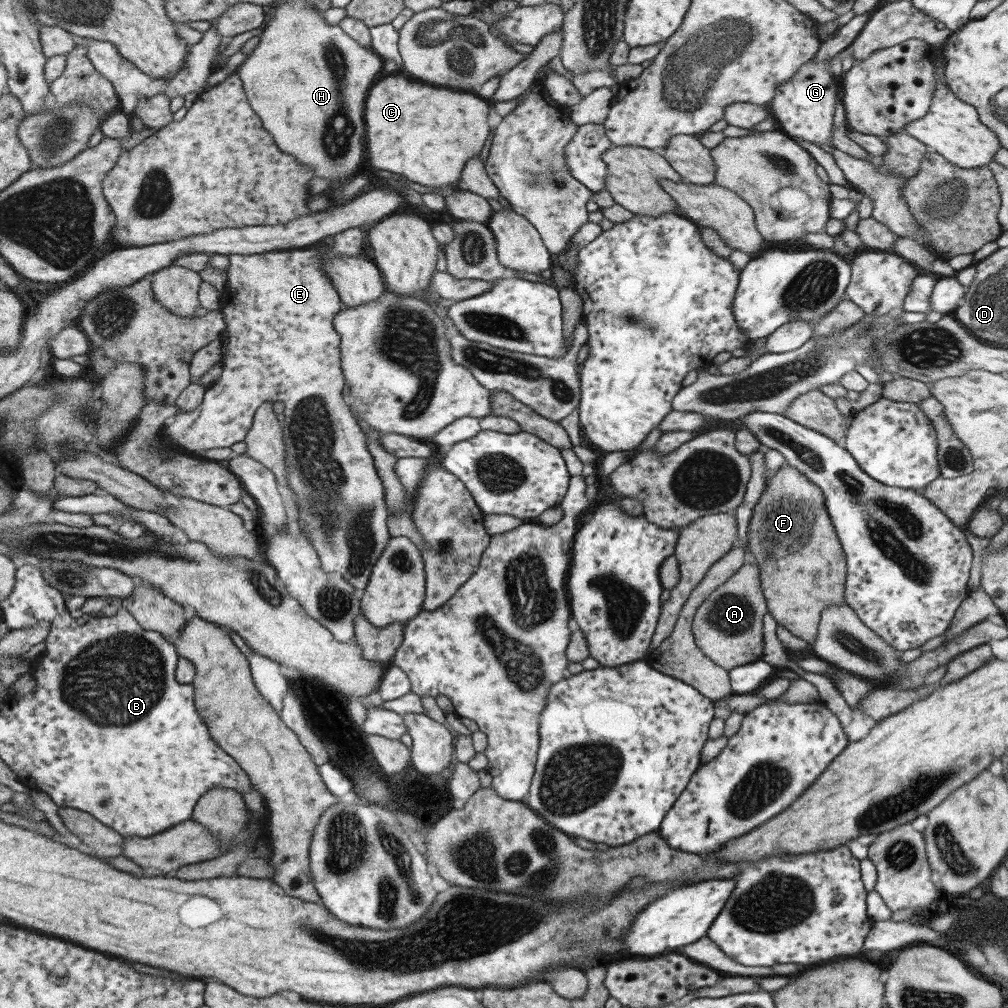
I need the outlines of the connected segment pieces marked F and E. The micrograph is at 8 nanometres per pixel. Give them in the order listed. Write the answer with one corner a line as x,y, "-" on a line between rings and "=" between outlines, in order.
789,465
779,467
767,482
764,482
761,496
753,506
748,521
745,545
759,569
760,589
764,596
766,612
773,617
776,624
808,643
812,643
815,638
820,614
826,608
826,604
844,602
845,556
833,530
821,490
=
349,227
337,234
333,235
333,243
327,249
313,250
309,248
290,249
287,251
269,251
259,254
230,254
228,255
227,270
227,286
221,292
219,309
225,321
225,328
220,338
222,339
222,357
219,363
222,365
221,374
217,380
210,384
204,390
202,401
189,412
178,411
167,424
161,429
161,438
165,438
165,442
173,443
173,448
179,448
181,452
190,454
191,456
202,458
205,451
213,448
229,448
233,443
242,442
246,432
252,424
252,415
256,408
263,402
273,402
275,405
280,405
280,410
284,413
284,422
281,425
281,436
283,446
285,448
285,468
286,480
285,484
289,484
289,488
293,490
293,498
297,500
299,512
297,512
297,520
303,526
303,532
307,536
307,540
311,542
311,546
319,558
321,569
326,573
337,573
341,575
354,589
363,590
366,587
371,568
380,558
382,550
389,541
389,533
387,532
386,520
388,519
388,510
383,500
383,486
381,486
380,478
377,476
373,460
365,448
365,436
357,425
352,412
349,410
348,403
345,397
344,376
340,369
340,350
338,347
339,335
333,330
332,318
337,314
337,311
343,306
337,292
329,282
328,276
324,274
322,262
331,255
343,255
355,257
361,252
361,244
363,244
363,233
358,227

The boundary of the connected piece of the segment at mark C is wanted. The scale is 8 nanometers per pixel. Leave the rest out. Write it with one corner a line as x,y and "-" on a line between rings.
397,73
373,84
367,91
362,114
365,125
364,150
371,167
399,174
421,186
453,190
458,188
465,161
479,155
489,134
489,108
473,91
432,86

